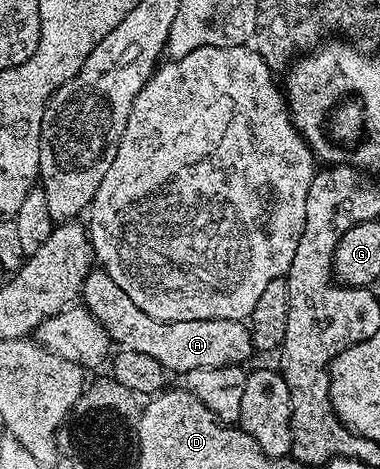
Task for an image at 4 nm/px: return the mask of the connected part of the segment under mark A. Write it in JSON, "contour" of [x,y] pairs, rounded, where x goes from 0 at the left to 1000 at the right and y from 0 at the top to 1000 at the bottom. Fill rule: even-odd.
{"contour":[[[247,571],[221,599],[216,616],[216,650],[224,661],[237,663],[247,676],[268,691],[268,699],[282,708],[287,723],[308,740],[353,751],[374,751],[384,759],[416,768],[426,776],[434,793],[463,795],[463,802],[479,802],[511,785],[584,785],[587,780],[626,780],[650,774],[650,763],[668,755],[663,733],[663,706],[639,684],[616,682],[468,682],[466,687],[429,687],[405,682],[300,606],[300,597],[271,576],[271,571]]]}

